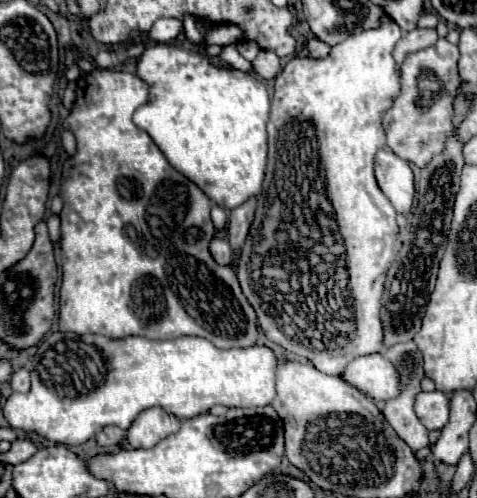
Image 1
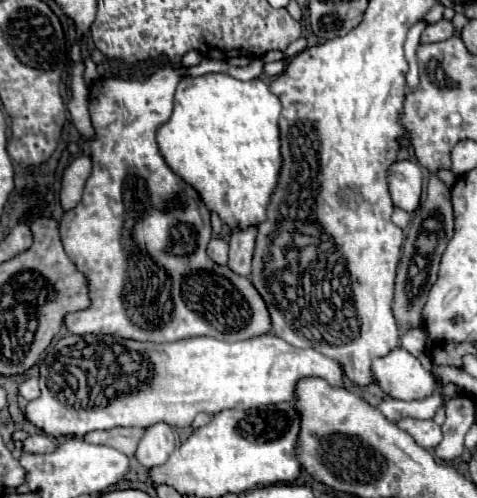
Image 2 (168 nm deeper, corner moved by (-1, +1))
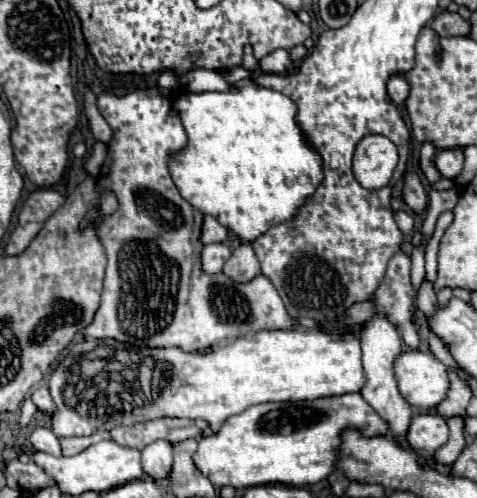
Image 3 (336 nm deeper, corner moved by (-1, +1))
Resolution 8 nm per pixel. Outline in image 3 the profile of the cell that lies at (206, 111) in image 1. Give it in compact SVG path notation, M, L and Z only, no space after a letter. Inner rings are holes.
M253 79L235 83L235 91L223 93L179 93L173 107L187 133L187 145L169 155L171 177L185 201L205 215L213 215L239 235L243 241L255 241L269 227L293 219L295 211L309 199L323 179L319 153L307 145L295 123L295 103L283 93L265 89Z

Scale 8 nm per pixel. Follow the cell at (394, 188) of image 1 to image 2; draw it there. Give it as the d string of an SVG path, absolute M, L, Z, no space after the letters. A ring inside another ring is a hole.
M397 161L389 169L389 191L393 205L405 211L415 211L421 201L423 177L421 169L413 161Z

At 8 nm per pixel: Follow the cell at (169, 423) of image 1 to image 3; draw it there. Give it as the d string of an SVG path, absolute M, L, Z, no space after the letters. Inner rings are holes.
M155 441L141 451L143 471L153 479L165 479L173 465L173 447L167 441Z

